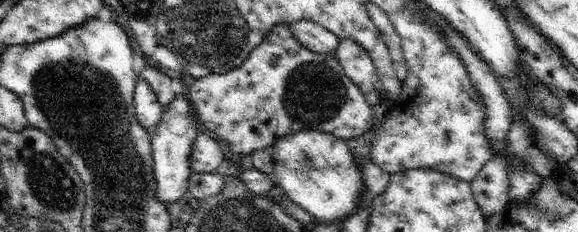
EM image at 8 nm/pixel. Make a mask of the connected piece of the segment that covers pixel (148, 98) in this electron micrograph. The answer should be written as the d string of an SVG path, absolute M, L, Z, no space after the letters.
M139 80L136 84L133 105L138 123L154 135L164 113L164 107L146 80Z

